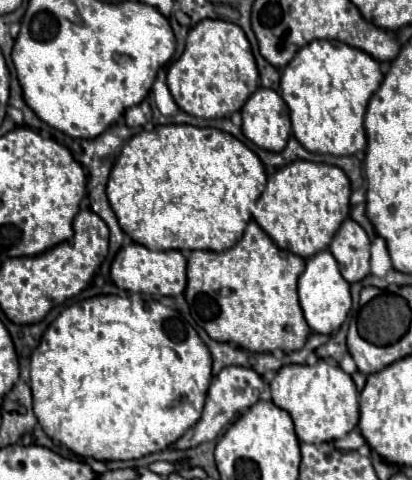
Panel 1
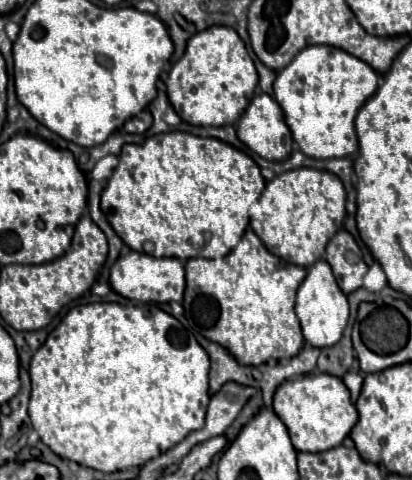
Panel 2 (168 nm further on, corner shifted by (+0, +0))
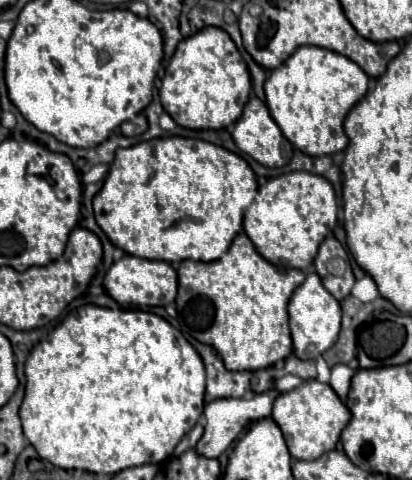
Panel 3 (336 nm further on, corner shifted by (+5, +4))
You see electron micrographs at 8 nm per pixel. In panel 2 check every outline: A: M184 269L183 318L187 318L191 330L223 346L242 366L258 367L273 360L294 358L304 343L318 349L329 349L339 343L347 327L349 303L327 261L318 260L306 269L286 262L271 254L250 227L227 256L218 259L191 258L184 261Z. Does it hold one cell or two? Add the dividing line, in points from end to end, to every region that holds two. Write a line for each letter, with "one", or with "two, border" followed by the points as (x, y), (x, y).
A: two, border (306, 268), (306, 275), (296, 289), (294, 302), (294, 312), (305, 342)

